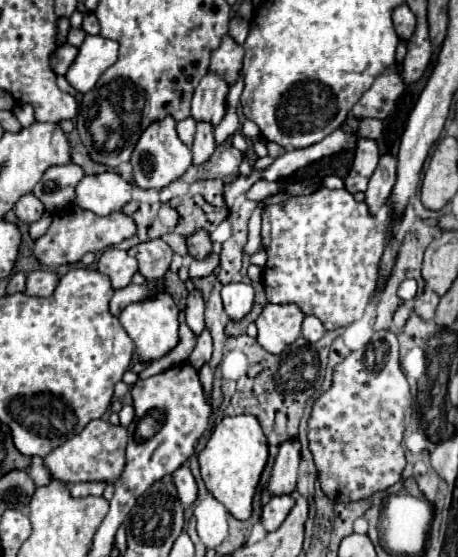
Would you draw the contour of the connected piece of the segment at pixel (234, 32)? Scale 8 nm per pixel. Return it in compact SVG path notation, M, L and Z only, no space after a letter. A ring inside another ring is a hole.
M233 18L229 23L229 36L237 42L243 44L247 34L249 34L250 23L245 18Z

